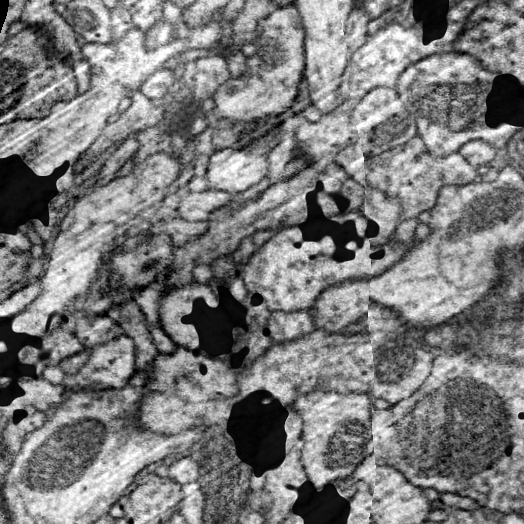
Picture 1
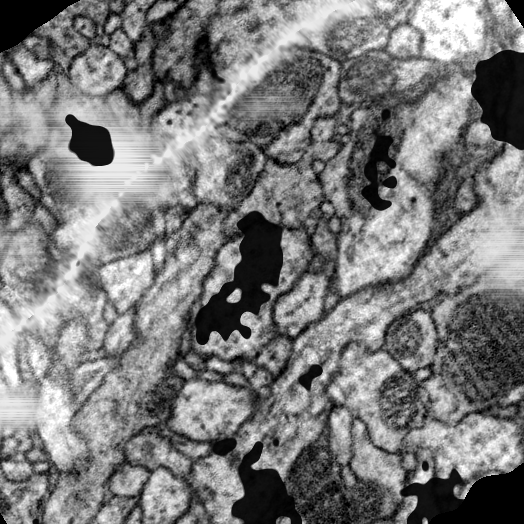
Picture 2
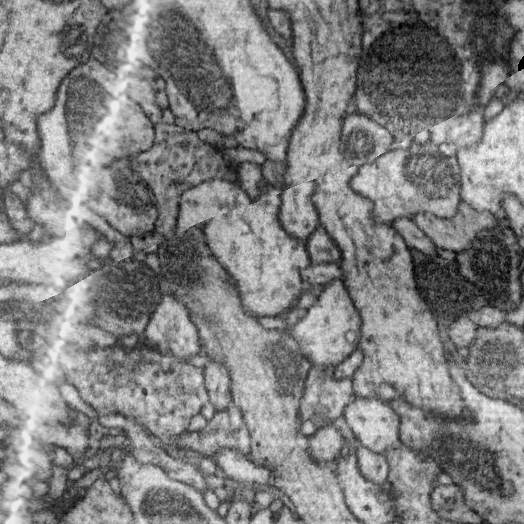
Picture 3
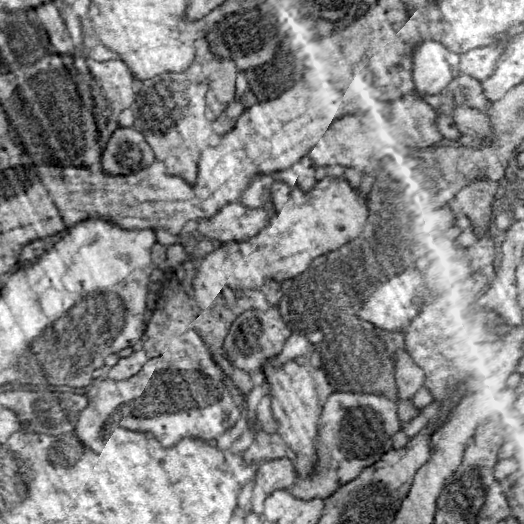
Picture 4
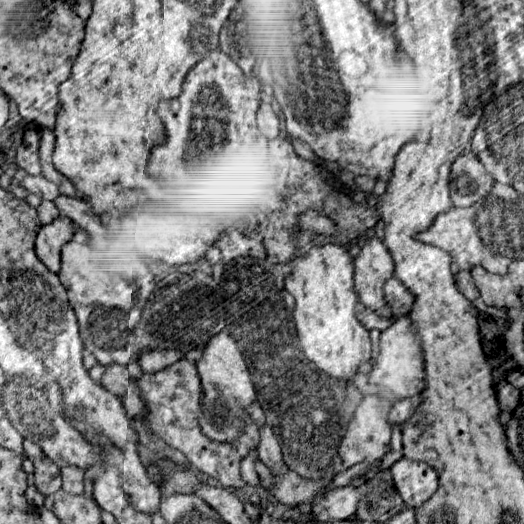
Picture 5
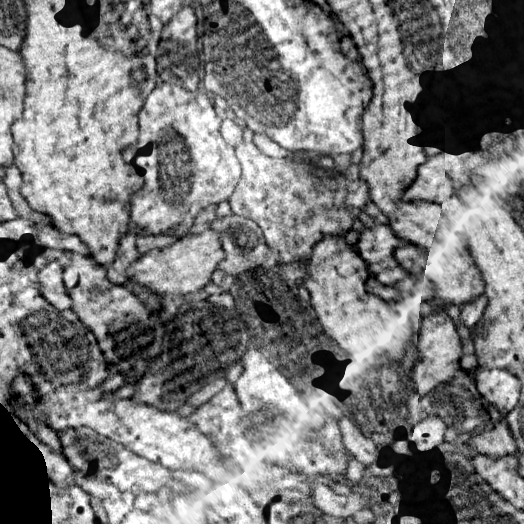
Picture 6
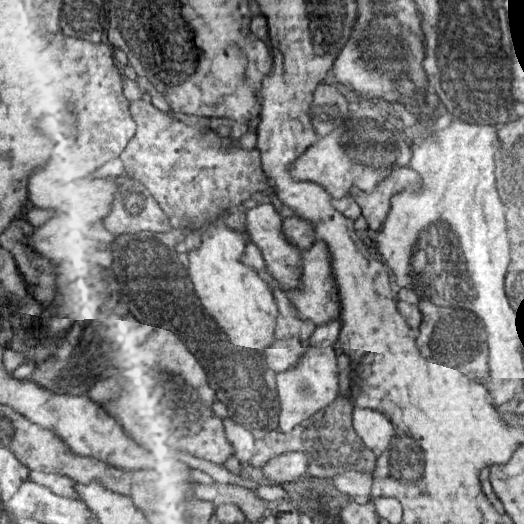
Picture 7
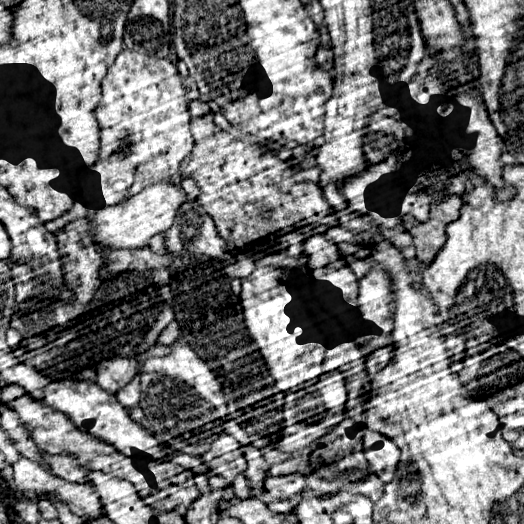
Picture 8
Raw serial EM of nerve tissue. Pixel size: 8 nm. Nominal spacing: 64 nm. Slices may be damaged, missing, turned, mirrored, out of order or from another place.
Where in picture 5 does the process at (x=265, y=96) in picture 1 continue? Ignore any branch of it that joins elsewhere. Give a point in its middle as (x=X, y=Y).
(x=113, y=317)

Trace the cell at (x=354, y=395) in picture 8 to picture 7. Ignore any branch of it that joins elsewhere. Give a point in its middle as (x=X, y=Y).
(x=288, y=326)

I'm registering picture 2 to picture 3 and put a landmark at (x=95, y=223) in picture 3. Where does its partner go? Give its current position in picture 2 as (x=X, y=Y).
(x=187, y=173)

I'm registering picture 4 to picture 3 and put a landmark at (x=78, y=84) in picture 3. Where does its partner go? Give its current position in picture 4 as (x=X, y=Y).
(x=100, y=440)

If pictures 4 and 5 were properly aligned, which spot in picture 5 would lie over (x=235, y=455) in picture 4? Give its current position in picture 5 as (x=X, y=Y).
(x=126, y=200)

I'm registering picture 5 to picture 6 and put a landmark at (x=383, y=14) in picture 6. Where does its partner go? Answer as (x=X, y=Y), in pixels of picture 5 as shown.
(x=450, y=56)

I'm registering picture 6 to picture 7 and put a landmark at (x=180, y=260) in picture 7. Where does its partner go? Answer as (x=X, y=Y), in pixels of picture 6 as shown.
(x=302, y=296)

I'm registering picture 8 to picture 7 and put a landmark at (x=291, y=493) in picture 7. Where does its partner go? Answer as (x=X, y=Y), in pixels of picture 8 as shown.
(x=294, y=509)

